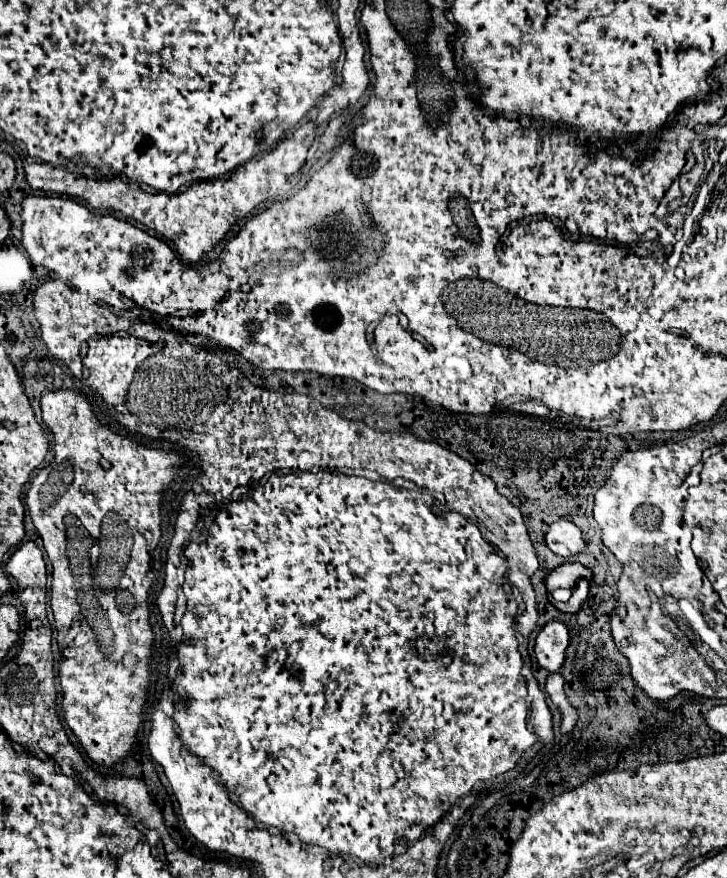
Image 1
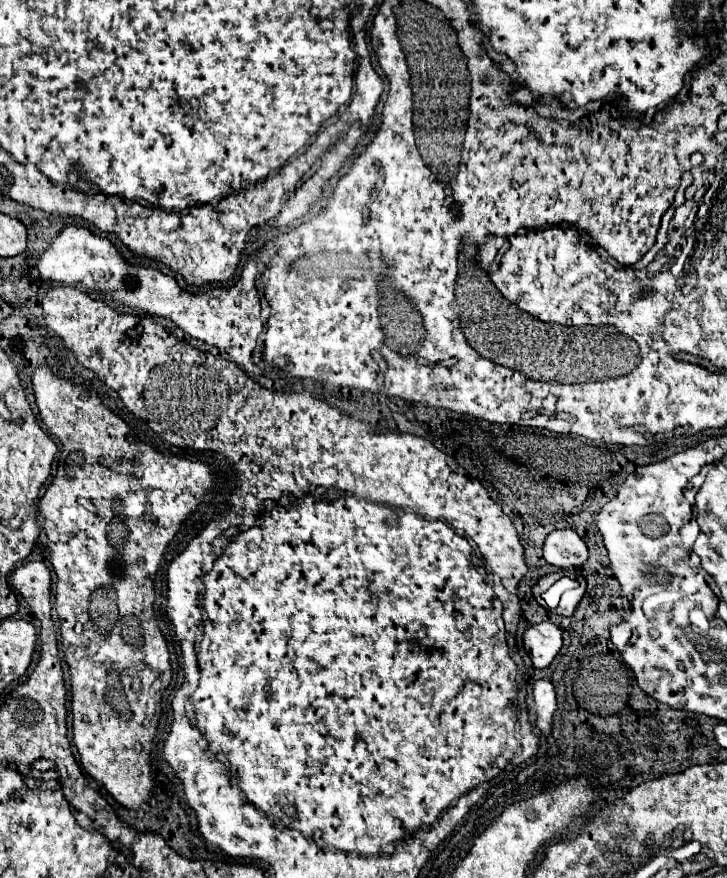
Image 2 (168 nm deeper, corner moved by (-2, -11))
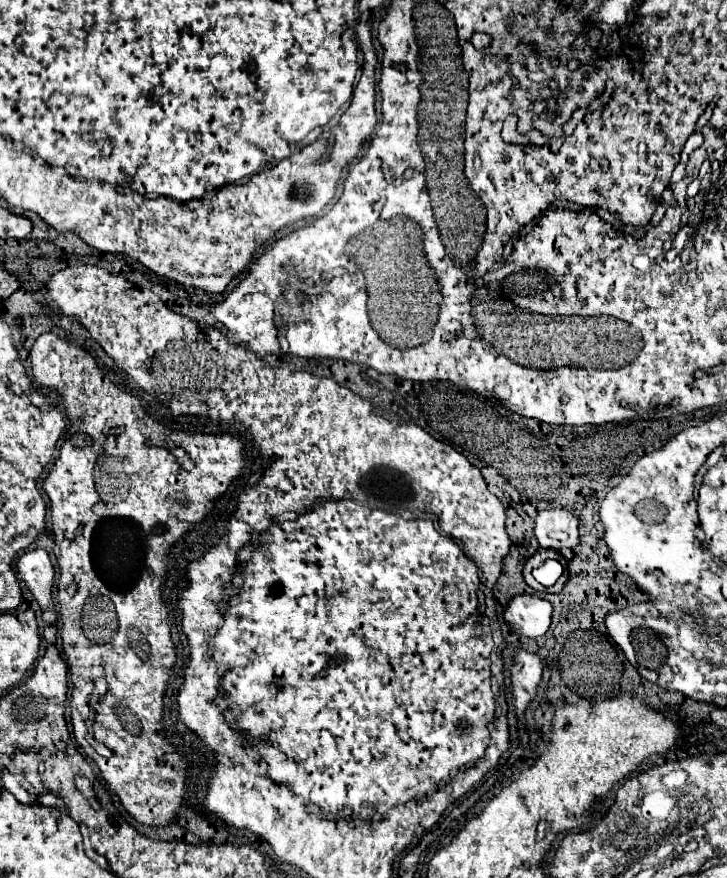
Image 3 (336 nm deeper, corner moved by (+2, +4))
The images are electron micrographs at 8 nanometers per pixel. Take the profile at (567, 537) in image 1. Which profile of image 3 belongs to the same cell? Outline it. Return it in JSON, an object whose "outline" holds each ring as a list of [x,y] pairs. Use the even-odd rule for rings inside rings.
{"outline":[[[550,509],[540,511],[534,527],[536,539],[544,549],[564,549],[580,545],[578,535],[578,519],[566,509]]]}

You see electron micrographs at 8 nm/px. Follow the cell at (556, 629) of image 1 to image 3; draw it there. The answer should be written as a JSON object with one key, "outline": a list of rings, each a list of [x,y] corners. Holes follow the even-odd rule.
{"outline":[[[520,595],[508,603],[504,621],[516,635],[538,639],[548,631],[552,623],[552,605],[540,597]]]}

